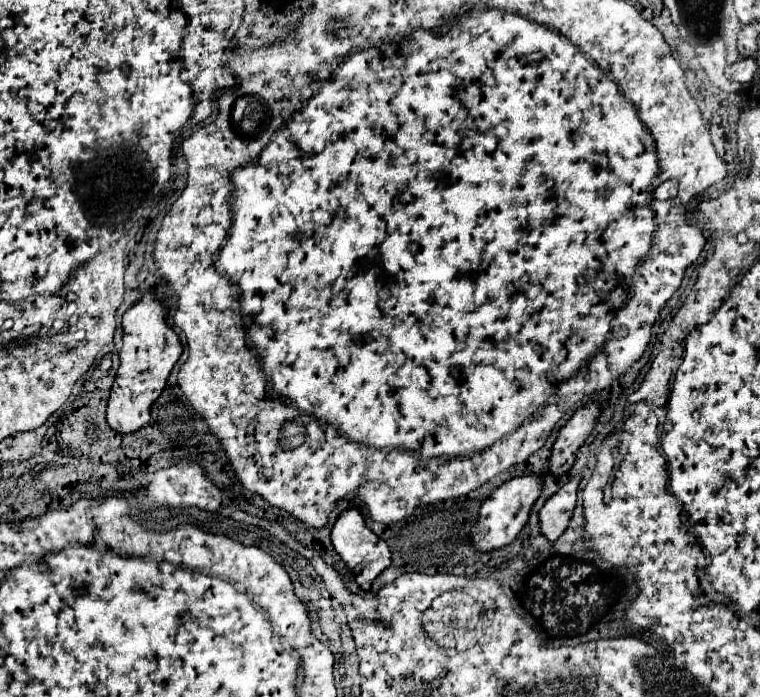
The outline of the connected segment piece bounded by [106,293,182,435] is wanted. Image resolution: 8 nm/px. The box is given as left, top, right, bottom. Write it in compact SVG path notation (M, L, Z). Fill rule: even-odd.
M152 293L144 295L124 313L124 345L120 349L120 367L110 391L106 421L112 431L128 435L140 431L150 421L150 407L166 387L166 379L182 353L176 333L166 325L166 307Z

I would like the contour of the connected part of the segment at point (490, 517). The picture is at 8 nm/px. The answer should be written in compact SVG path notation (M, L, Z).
M522 475L522 477L514 477L506 483L502 483L496 491L492 491L492 495L482 503L480 507L480 517L476 519L476 523L470 529L470 543L478 549L478 551L494 551L500 547L510 545L516 535L520 533L520 529L526 525L530 509L534 505L534 501L540 495L540 487L542 481L538 475Z

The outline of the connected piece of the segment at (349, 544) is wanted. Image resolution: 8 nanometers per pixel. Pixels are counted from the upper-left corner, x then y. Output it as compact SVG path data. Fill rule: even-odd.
M348 509L348 511L344 511L344 513L338 517L338 521L336 521L334 527L332 527L330 541L332 541L332 545L334 545L334 551L336 551L336 553L340 555L340 559L346 563L346 567L354 573L356 583L358 583L364 591L368 591L370 585L372 585L372 581L390 565L390 549L388 549L388 545L386 545L382 539L378 539L378 537L366 527L366 523L364 523L364 519L362 519L362 515L360 515L358 509Z

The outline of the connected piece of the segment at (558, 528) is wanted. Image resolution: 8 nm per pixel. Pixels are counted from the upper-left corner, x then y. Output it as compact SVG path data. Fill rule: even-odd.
M572 477L560 491L556 491L550 499L546 499L544 507L538 513L540 531L552 543L568 527L568 521L572 517L572 509L576 505L576 487L578 487L578 483L580 483L580 477Z

